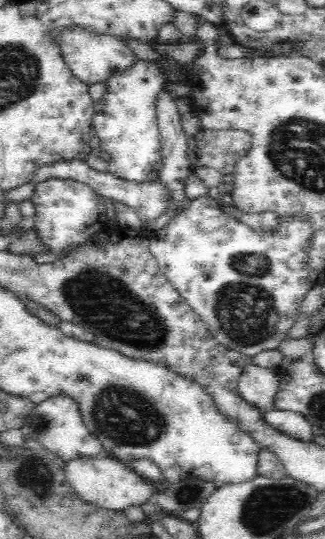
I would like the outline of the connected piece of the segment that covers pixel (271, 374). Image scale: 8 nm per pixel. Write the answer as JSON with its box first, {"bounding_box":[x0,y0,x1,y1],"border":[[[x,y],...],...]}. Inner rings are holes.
{"bounding_box":[238,358,280,409],"border":[[[245,358],[245,366],[240,372],[238,395],[261,409],[272,407],[273,399],[280,387],[280,374],[273,369],[254,364],[252,358]]]}

